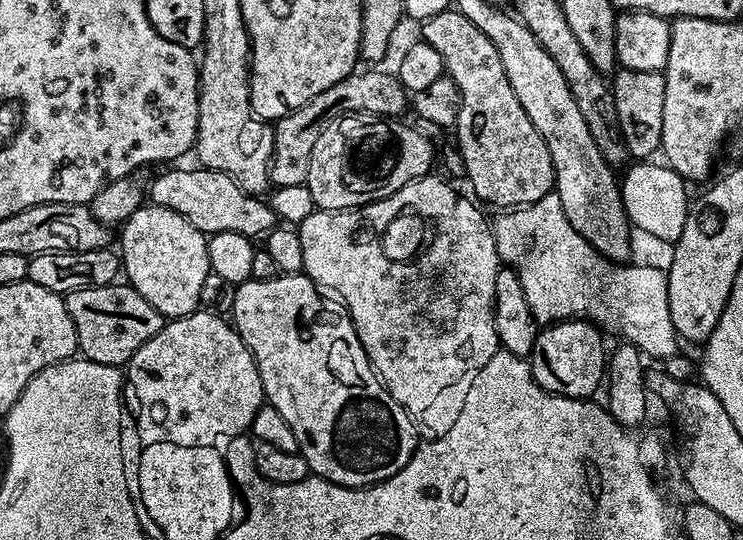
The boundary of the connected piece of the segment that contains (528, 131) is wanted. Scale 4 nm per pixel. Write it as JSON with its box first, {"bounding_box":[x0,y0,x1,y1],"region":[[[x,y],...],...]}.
{"bounding_box":[422,10,556,210],"region":[[[457,10],[423,21],[422,28],[423,43],[442,54],[445,73],[456,83],[460,109],[454,135],[464,172],[476,191],[475,199],[493,204],[496,210],[511,210],[553,195],[556,171],[550,150],[546,150],[542,134],[534,130],[534,122],[526,118],[522,102],[510,90],[502,58],[498,58],[493,42]]]}

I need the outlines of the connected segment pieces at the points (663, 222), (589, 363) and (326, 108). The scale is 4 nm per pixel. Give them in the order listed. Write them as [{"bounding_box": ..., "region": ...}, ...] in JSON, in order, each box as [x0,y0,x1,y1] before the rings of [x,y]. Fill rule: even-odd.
[{"bounding_box":[620,162,690,246],"region":[[[636,162],[627,169],[629,172],[622,176],[620,197],[628,215],[629,225],[637,233],[645,232],[646,235],[668,244],[667,246],[672,246],[678,238],[682,238],[682,230],[686,230],[690,207],[689,185],[684,177],[668,167],[667,163],[652,163],[656,162]]]},{"bounding_box":[530,318,606,400],"region":[[[571,318],[549,323],[541,327],[536,333],[536,340],[532,344],[530,363],[532,376],[536,379],[536,386],[550,396],[565,396],[575,400],[587,400],[595,397],[595,392],[601,391],[606,380],[606,347],[601,329],[583,318]]]},{"bounding_box":[270,70,410,189],"region":[[[357,70],[352,75],[342,78],[342,82],[334,82],[330,90],[322,90],[310,102],[298,106],[288,112],[283,118],[275,121],[272,134],[272,163],[270,165],[270,180],[277,189],[307,185],[308,159],[310,150],[314,150],[314,142],[318,142],[318,134],[337,118],[344,118],[347,112],[368,112],[372,118],[400,118],[405,108],[409,107],[410,94],[400,84],[399,75],[380,70]]]}]

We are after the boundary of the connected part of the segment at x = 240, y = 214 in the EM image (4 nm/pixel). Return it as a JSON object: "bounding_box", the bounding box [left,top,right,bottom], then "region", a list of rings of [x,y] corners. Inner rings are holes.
{"bounding_box":[146,166,278,238],"region":[[[172,166],[169,172],[160,172],[157,174],[153,180],[147,185],[146,192],[150,197],[151,203],[162,206],[163,208],[169,208],[174,210],[174,214],[182,214],[182,218],[186,218],[186,222],[190,222],[190,226],[194,226],[198,231],[207,234],[208,236],[213,236],[214,234],[222,234],[223,232],[229,232],[230,234],[242,234],[243,236],[249,238],[260,238],[267,237],[268,233],[273,232],[276,227],[278,227],[278,217],[274,210],[271,208],[269,201],[267,199],[261,198],[256,194],[249,194],[243,192],[237,184],[234,182],[234,178],[230,178],[225,172],[215,172],[213,168],[205,168],[203,166],[195,166],[196,168],[176,168],[180,166]]]}

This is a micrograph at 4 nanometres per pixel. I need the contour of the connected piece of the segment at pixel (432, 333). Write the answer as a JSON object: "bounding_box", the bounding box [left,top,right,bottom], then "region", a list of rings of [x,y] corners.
{"bounding_box":[298,174,502,412],"region":[[[429,174],[420,180],[415,180],[406,186],[402,186],[402,190],[398,190],[394,194],[390,194],[381,200],[376,200],[372,204],[364,204],[361,208],[349,208],[342,212],[322,212],[315,210],[312,211],[304,221],[298,224],[300,241],[302,242],[303,275],[309,276],[309,278],[314,281],[317,288],[323,290],[325,293],[331,294],[343,304],[344,310],[348,313],[348,317],[351,318],[354,330],[358,334],[360,345],[364,348],[366,358],[372,363],[372,369],[376,371],[376,375],[380,377],[381,384],[383,384],[385,390],[394,398],[394,402],[398,402],[398,406],[402,406],[407,412],[416,412],[416,408],[424,408],[424,400],[432,400],[432,396],[436,396],[436,392],[440,392],[440,388],[444,388],[444,384],[452,384],[452,380],[456,380],[456,376],[460,376],[460,372],[468,372],[468,368],[481,368],[482,366],[486,366],[486,362],[490,362],[490,358],[494,358],[494,354],[501,351],[498,330],[494,326],[494,282],[496,281],[496,273],[499,272],[502,267],[502,261],[496,249],[496,239],[492,233],[489,217],[484,217],[483,214],[475,208],[477,205],[473,203],[471,199],[469,200],[470,201],[464,196],[459,196],[446,181],[439,180],[436,174]]]}

